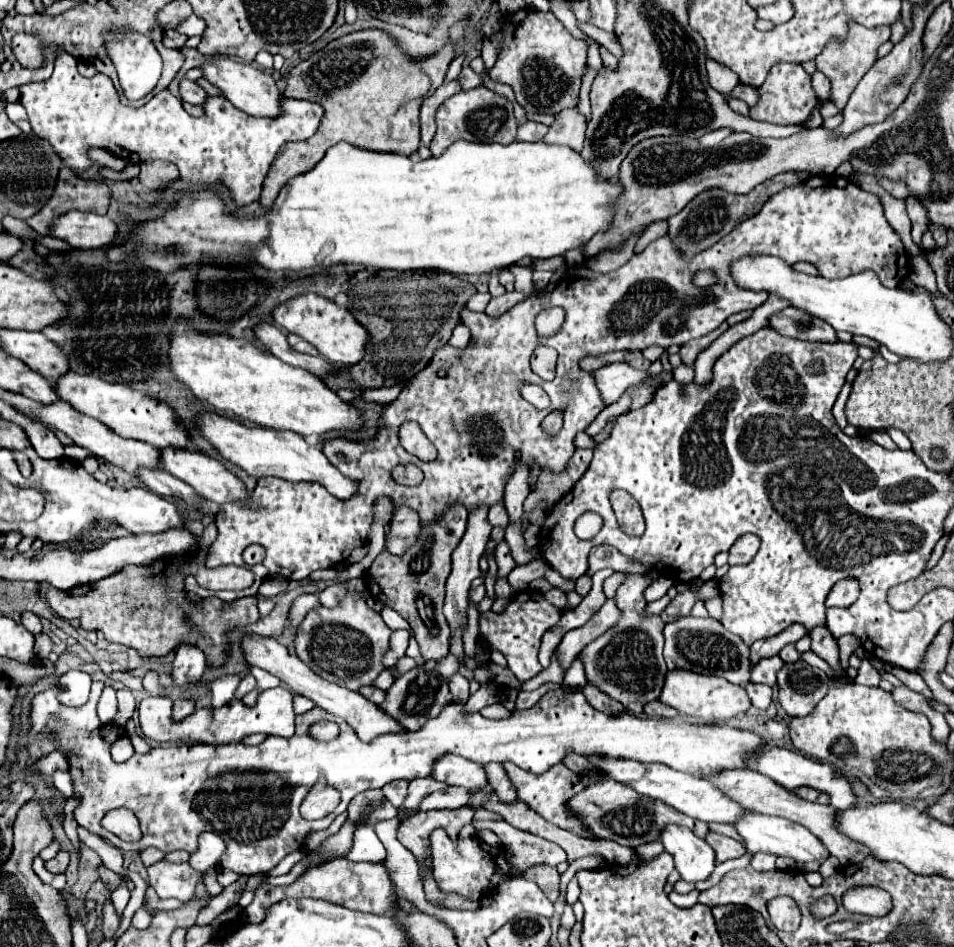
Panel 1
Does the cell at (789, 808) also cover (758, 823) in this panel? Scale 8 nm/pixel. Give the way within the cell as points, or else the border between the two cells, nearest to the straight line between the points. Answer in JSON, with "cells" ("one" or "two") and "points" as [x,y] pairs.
{"cells":"two","points":[[745,809],[770,816],[781,816],[805,826],[823,842],[823,845],[829,850],[829,855]]}

